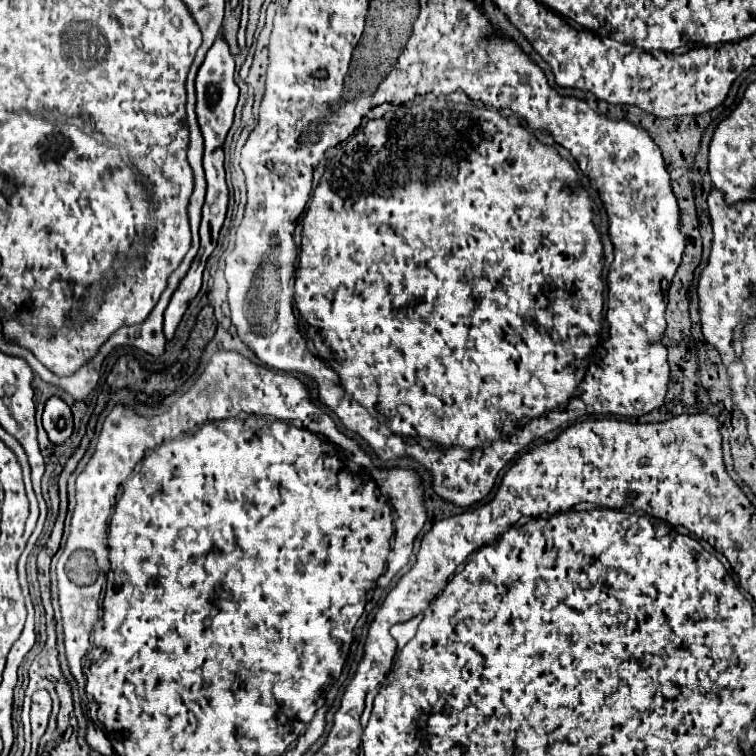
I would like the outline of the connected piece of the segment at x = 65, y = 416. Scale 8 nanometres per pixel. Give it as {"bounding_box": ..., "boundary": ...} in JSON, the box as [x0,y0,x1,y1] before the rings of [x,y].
{"bounding_box":[43,397,73,445],"boundary":[[[51,397],[43,411],[43,427],[49,435],[49,441],[61,445],[73,433],[73,415],[71,409],[59,399]]]}

